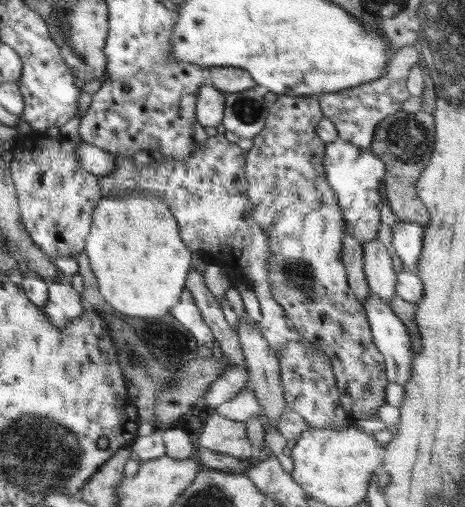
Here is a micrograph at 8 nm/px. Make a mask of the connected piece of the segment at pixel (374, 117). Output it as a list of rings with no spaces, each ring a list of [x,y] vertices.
[[[405,46],[393,53],[388,61],[389,71],[371,83],[359,87],[351,87],[339,93],[326,93],[318,95],[318,103],[322,116],[331,120],[338,131],[338,139],[353,144],[359,148],[369,149],[378,124],[393,113],[402,110],[403,103],[409,99],[410,94],[406,83],[408,75],[406,70],[415,64],[420,64],[420,53],[415,47]]]

